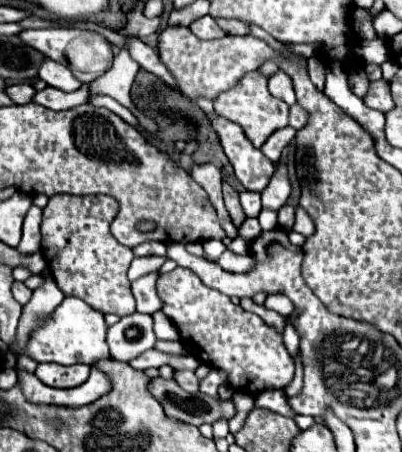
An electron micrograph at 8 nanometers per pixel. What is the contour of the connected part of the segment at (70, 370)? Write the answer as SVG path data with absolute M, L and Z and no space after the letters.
M38 365L36 367L36 377L50 385L50 387L58 387L58 389L68 389L68 387L78 387L86 381L90 373L88 365Z

